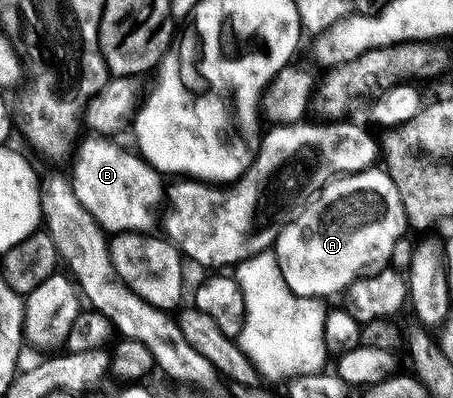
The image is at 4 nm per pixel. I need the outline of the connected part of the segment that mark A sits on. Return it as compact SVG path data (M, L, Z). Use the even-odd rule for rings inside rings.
M378 166L368 167L366 171L358 171L352 175L341 175L337 179L331 180L319 190L318 195L307 204L306 207L300 210L298 217L289 225L285 225L285 229L277 237L275 246L273 248L279 268L281 269L281 277L285 277L285 285L289 285L289 289L293 289L293 293L297 293L301 297L313 297L314 299L320 297L328 297L327 295L335 295L346 292L347 288L351 286L351 282L370 272L372 269L378 268L391 254L395 251L395 246L399 243L399 238L403 234L408 234L409 228L407 225L407 214L405 213L405 205L401 201L401 193L397 189L395 180L391 177L390 170L382 169L379 171Z

